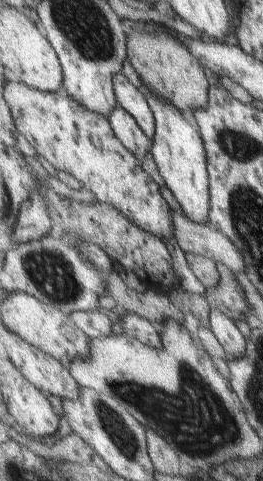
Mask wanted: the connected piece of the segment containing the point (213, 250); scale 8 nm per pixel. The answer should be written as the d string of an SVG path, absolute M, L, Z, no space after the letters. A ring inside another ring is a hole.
M173 212L175 238L184 253L199 254L221 263L236 274L247 271L239 248L212 224L200 224Z

